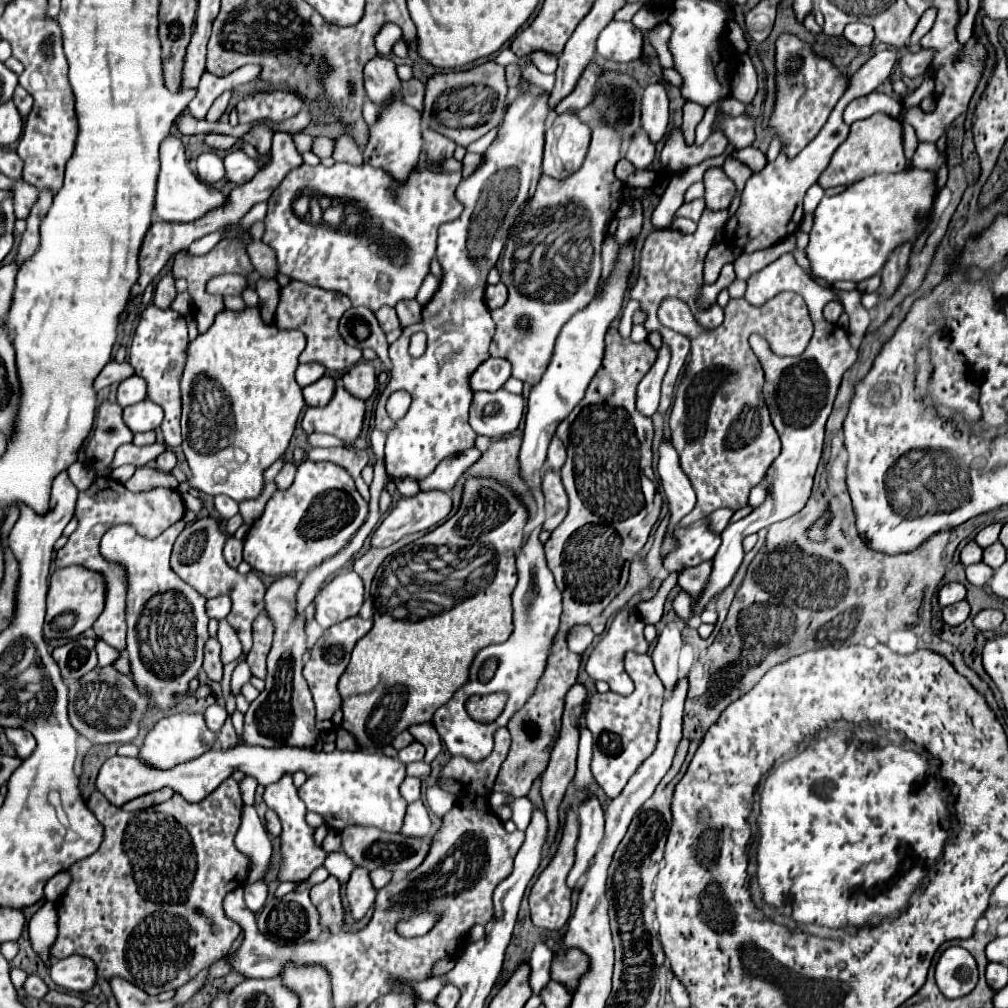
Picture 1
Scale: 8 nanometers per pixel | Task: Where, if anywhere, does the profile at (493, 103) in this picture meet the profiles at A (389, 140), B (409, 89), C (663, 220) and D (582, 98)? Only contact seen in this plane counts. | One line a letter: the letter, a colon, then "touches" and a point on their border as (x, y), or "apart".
A: touches (420, 120)
B: touches (423, 97)
C: apart
D: apart

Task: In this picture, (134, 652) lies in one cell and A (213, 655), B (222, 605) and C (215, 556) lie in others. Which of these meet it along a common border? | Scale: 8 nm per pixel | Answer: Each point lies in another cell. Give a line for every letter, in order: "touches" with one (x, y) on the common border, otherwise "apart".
A: touches (203, 651)
B: touches (205, 609)
C: touches (177, 574)

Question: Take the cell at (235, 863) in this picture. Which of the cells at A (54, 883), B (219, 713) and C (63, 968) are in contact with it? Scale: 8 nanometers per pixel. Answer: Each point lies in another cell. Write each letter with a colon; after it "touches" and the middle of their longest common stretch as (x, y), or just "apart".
A: touches (66, 886)
B: apart
C: touches (83, 956)

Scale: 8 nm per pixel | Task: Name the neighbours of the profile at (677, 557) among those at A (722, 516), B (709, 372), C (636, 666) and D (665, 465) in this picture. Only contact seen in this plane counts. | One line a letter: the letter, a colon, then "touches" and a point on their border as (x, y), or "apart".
A: touches (710, 528)
B: touches (690, 524)
C: apart
D: touches (677, 542)

